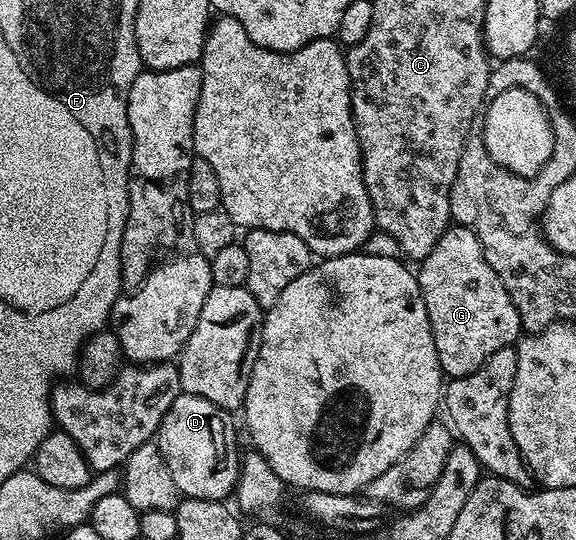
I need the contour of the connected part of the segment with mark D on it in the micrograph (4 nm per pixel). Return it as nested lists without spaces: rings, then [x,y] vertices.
[[[184,392],[167,408],[155,441],[163,460],[167,460],[178,495],[219,502],[236,491],[242,455],[237,454],[237,434],[229,418],[230,415],[211,404],[211,400]]]

